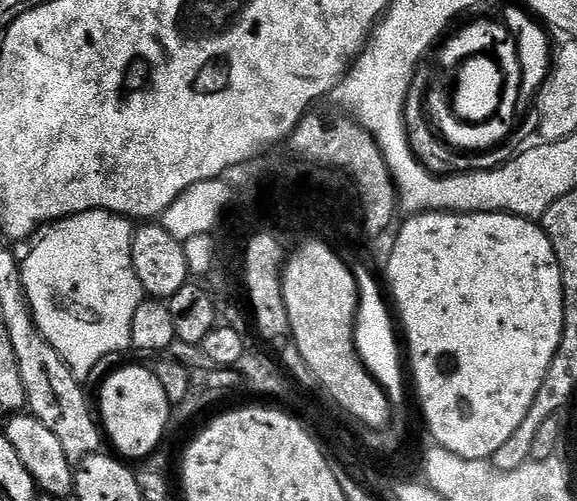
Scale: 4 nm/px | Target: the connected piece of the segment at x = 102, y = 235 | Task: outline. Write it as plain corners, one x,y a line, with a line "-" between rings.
89,210
73,214
71,218
60,218
47,230
50,231
31,248
30,255
21,259
22,293
44,340
55,341
54,326
74,326
70,338
74,341
74,354
78,358
106,358
121,350
129,351
132,316
136,316
136,308
140,308
144,300
141,282
133,270
135,223
107,210

